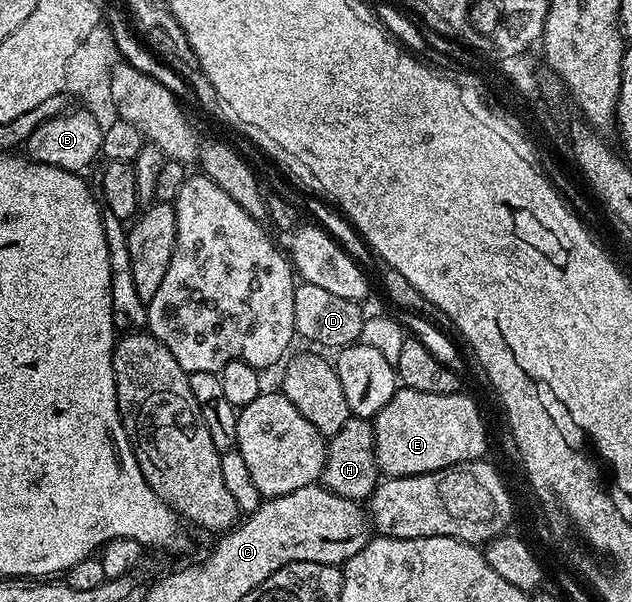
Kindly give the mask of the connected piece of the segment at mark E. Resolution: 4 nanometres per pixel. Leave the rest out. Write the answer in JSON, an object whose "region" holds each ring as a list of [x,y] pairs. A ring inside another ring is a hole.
{"region":[[[399,387],[392,399],[376,415],[372,417],[374,426],[374,453],[378,459],[378,471],[383,477],[392,476],[415,476],[416,474],[428,474],[432,470],[447,468],[453,464],[463,464],[469,460],[481,460],[486,453],[486,424],[482,421],[482,412],[478,409],[478,404],[470,396],[465,396],[465,391],[459,390],[452,394],[424,394],[421,390]]]}

